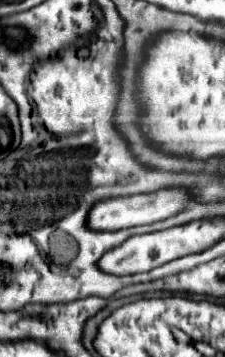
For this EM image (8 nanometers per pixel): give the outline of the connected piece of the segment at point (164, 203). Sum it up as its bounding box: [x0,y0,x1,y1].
[87,190,189,232]

